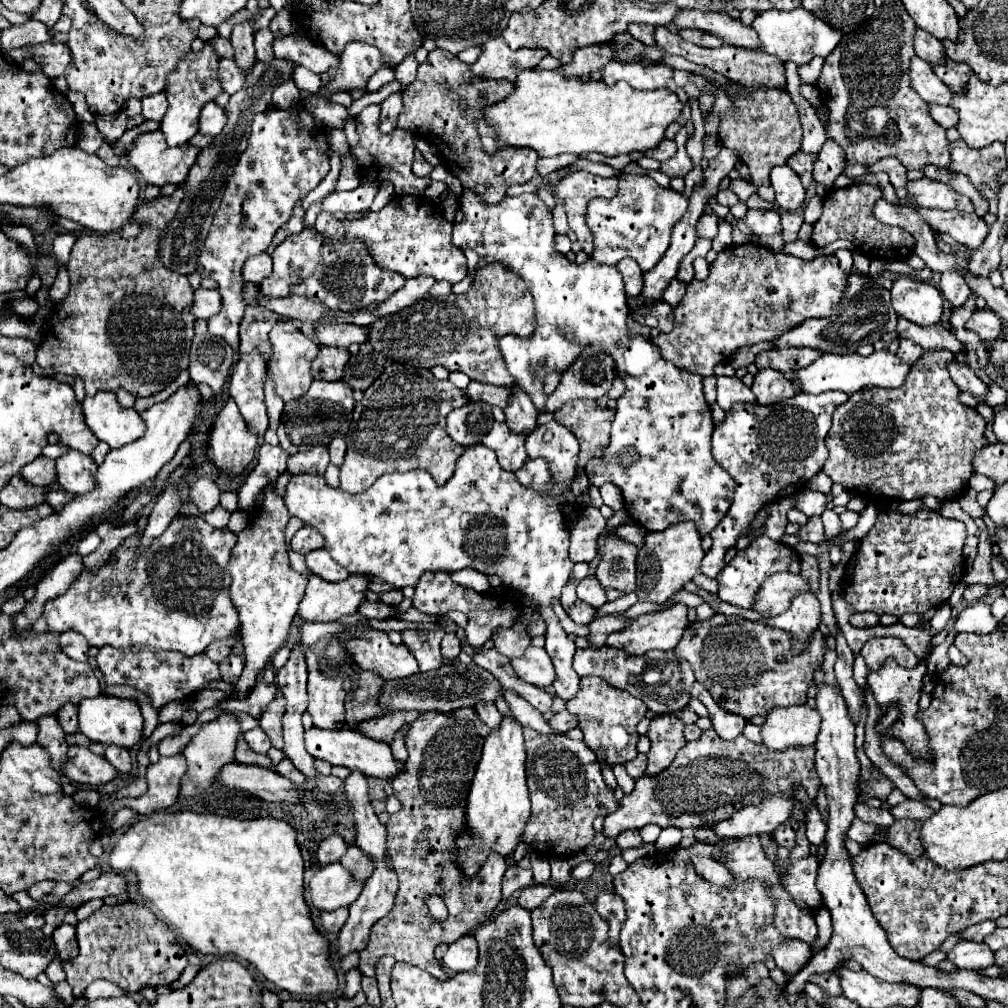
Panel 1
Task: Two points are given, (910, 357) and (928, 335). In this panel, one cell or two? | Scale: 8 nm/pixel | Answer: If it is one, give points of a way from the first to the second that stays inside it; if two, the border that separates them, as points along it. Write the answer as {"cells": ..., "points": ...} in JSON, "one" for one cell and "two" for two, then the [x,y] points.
{"cells":"two","points":[[900,339],[911,340],[913,343],[919,344],[919,347],[921,347],[921,349],[924,349],[925,351]]}

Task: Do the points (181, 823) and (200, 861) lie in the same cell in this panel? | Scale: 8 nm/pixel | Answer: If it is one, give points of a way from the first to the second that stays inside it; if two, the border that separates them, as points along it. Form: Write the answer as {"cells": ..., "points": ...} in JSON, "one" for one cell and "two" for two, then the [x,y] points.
{"cells":"one","points":[[189,843]]}

